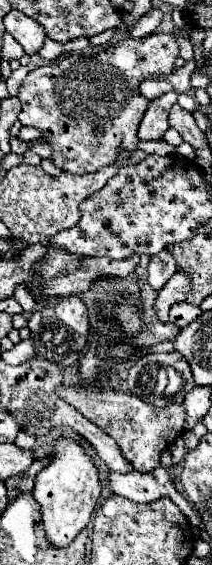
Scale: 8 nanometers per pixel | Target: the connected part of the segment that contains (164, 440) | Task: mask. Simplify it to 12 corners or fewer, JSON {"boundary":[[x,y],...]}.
{"boundary":[[59,387],[111,435],[137,471],[159,467],[185,429],[183,405],[129,393]]}

